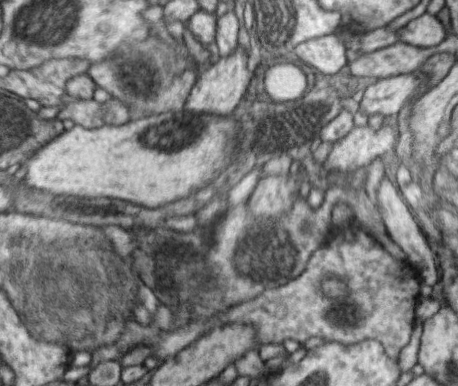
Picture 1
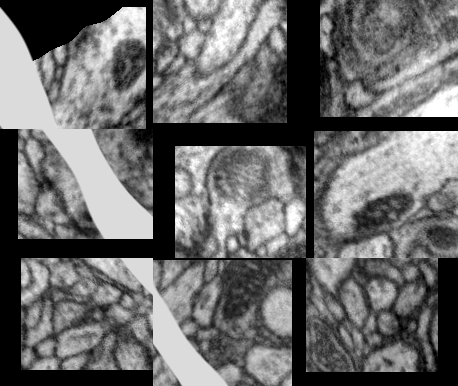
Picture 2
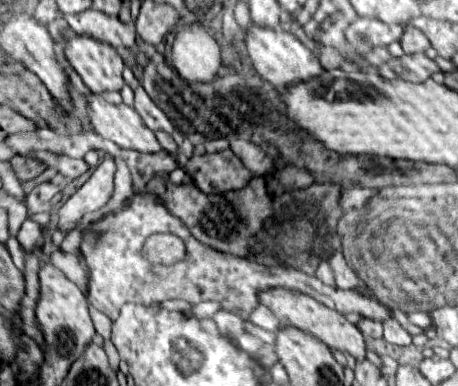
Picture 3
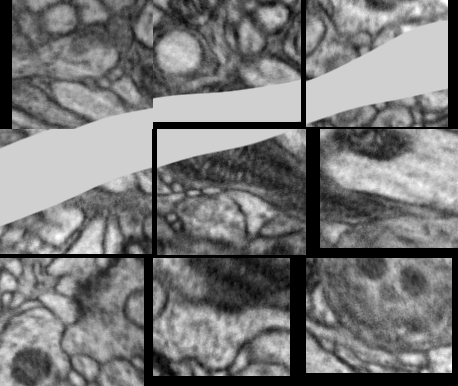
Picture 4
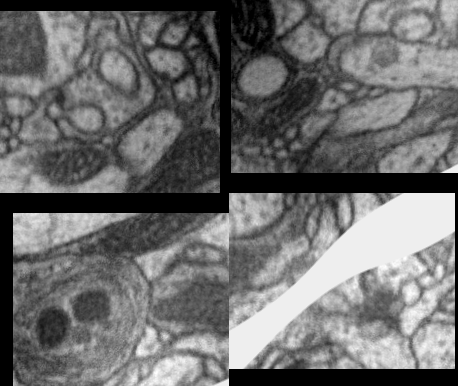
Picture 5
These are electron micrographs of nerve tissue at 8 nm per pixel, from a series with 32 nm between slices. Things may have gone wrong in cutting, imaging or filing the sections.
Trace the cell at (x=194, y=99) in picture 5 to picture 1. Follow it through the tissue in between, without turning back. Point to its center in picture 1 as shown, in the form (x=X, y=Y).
(x=227, y=30)

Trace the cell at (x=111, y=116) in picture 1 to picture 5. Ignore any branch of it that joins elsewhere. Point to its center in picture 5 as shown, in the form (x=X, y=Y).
(x=38, y=126)

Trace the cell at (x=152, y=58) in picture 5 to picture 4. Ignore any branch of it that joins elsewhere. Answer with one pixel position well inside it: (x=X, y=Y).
(x=271, y=19)

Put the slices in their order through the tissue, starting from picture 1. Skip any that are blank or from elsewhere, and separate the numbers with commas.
1, 2, 3, 4, 5

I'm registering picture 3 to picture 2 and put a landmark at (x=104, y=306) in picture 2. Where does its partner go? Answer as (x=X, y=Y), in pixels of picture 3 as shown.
(x=69, y=159)

